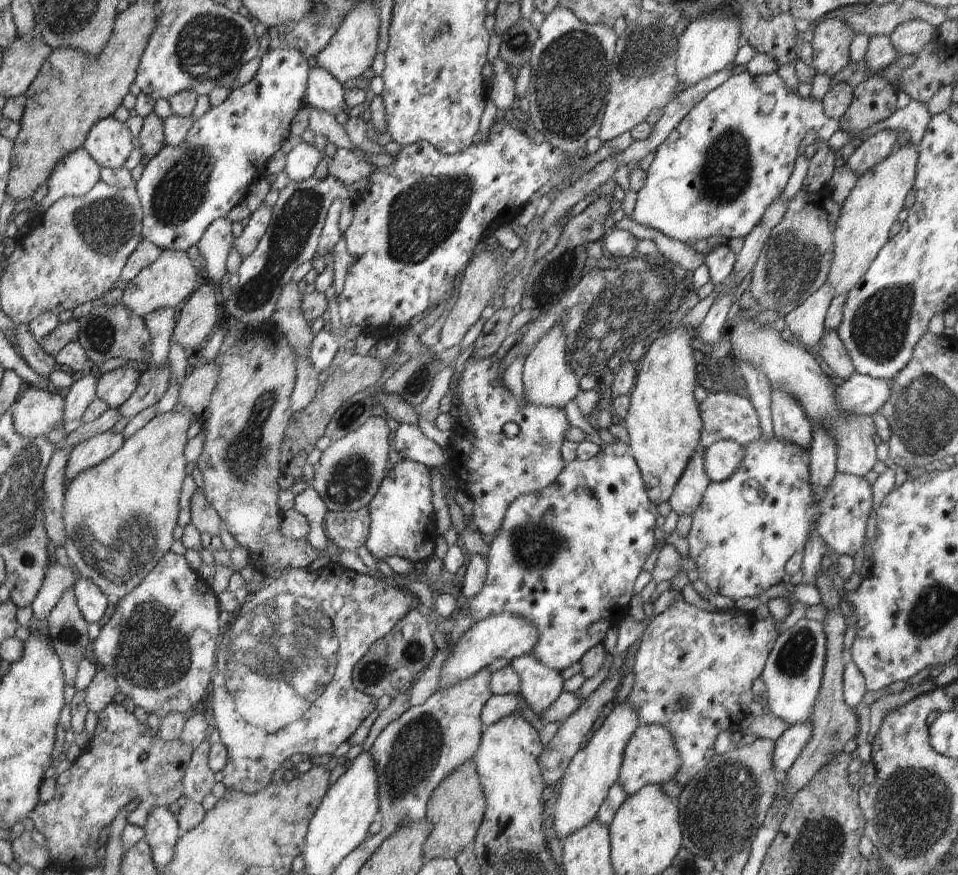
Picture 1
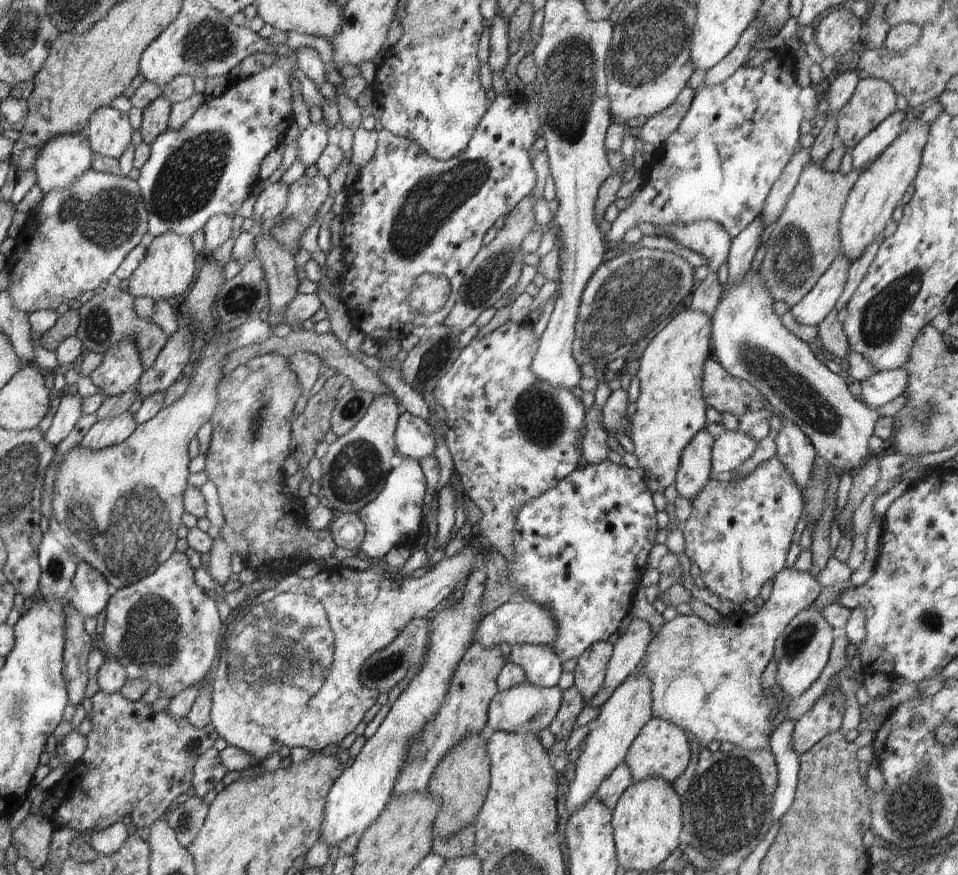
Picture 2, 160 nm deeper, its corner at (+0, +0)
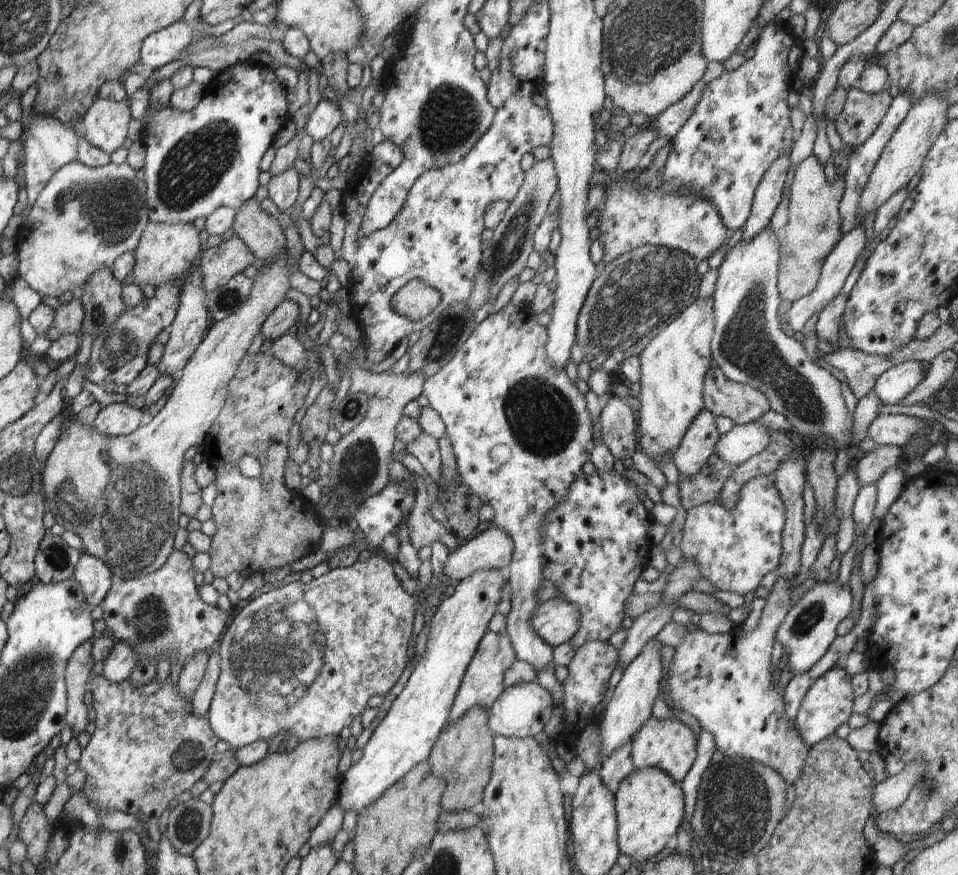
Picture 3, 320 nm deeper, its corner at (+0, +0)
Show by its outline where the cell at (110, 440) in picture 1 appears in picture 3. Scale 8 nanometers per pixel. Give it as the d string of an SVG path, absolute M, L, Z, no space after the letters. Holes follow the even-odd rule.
M129 402L110 404L100 410L93 428L108 438L130 435L142 424L143 413Z

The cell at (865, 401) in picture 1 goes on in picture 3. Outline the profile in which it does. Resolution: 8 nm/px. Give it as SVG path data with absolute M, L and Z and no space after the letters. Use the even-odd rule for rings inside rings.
M917 361L892 366L876 380L873 388L882 405L902 402L925 378L922 366Z

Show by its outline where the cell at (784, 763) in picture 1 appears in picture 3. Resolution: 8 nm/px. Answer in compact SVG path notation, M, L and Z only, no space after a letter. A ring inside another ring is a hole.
M833 667L824 676L820 676L815 684L812 684L806 698L802 700L802 706L796 716L796 732L809 747L825 740L828 736L835 735L836 730L849 722L851 707L854 704L851 677L844 668Z

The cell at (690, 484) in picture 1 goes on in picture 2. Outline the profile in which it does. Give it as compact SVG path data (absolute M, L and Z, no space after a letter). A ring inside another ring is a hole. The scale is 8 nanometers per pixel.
M704 427L689 440L688 446L682 451L675 478L680 496L692 500L713 479L711 452L714 441L714 437Z

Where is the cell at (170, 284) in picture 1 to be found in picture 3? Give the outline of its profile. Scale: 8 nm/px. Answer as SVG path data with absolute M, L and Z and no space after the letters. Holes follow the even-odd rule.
M154 223L144 228L140 242L134 250L135 266L134 281L139 286L148 284L158 288L164 282L175 282L192 270L194 261L198 258L200 245L203 242L203 234L191 223Z

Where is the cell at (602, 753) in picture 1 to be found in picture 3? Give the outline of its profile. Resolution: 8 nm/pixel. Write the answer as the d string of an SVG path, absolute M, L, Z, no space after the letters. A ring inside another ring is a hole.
M654 638L640 650L639 656L636 656L624 670L622 679L618 682L610 702L606 705L606 712L601 714L602 720L598 724L602 764L606 762L608 756L616 754L624 744L628 744L628 740L632 741L640 728L651 718L655 699L661 693L663 681L663 668L659 653L662 646Z

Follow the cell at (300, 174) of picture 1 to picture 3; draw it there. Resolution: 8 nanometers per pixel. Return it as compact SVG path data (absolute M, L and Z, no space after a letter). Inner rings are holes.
M328 99L321 100L308 118L306 133L314 142L330 138L332 132L341 122L341 118L342 111L336 106L336 102Z

